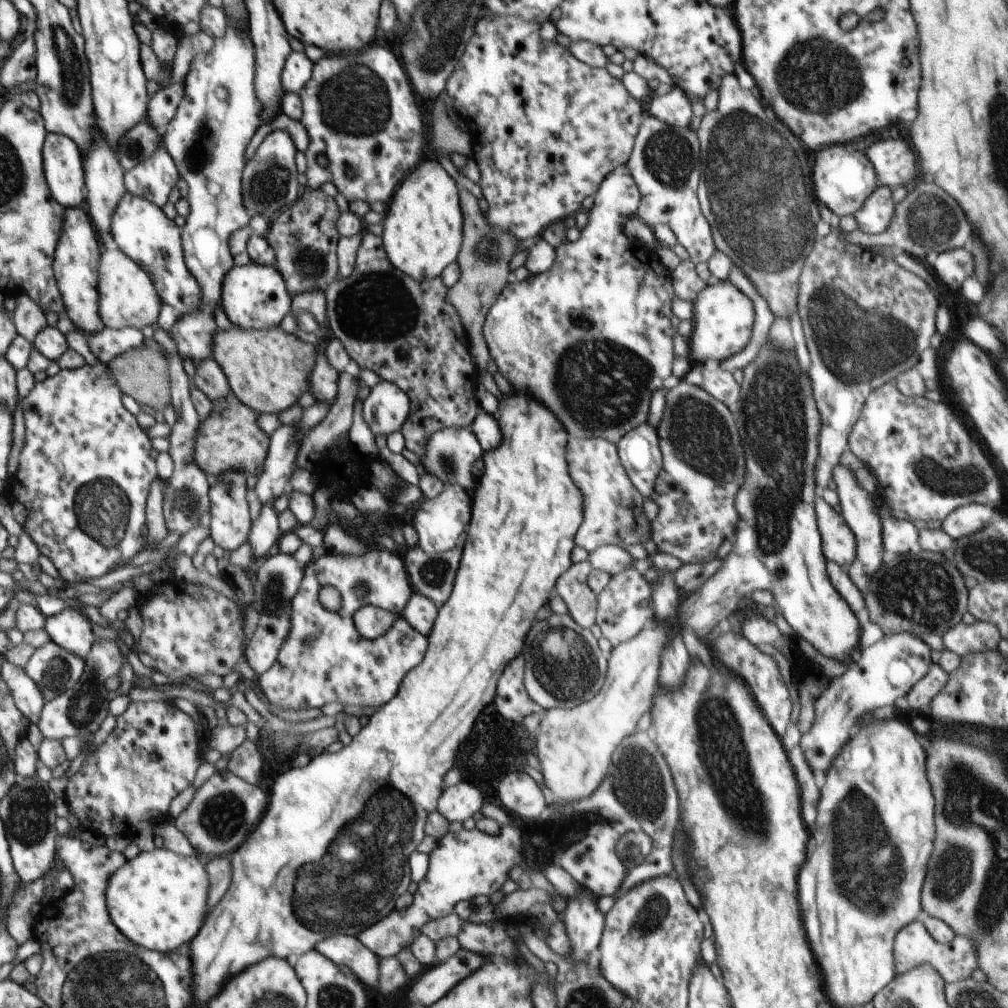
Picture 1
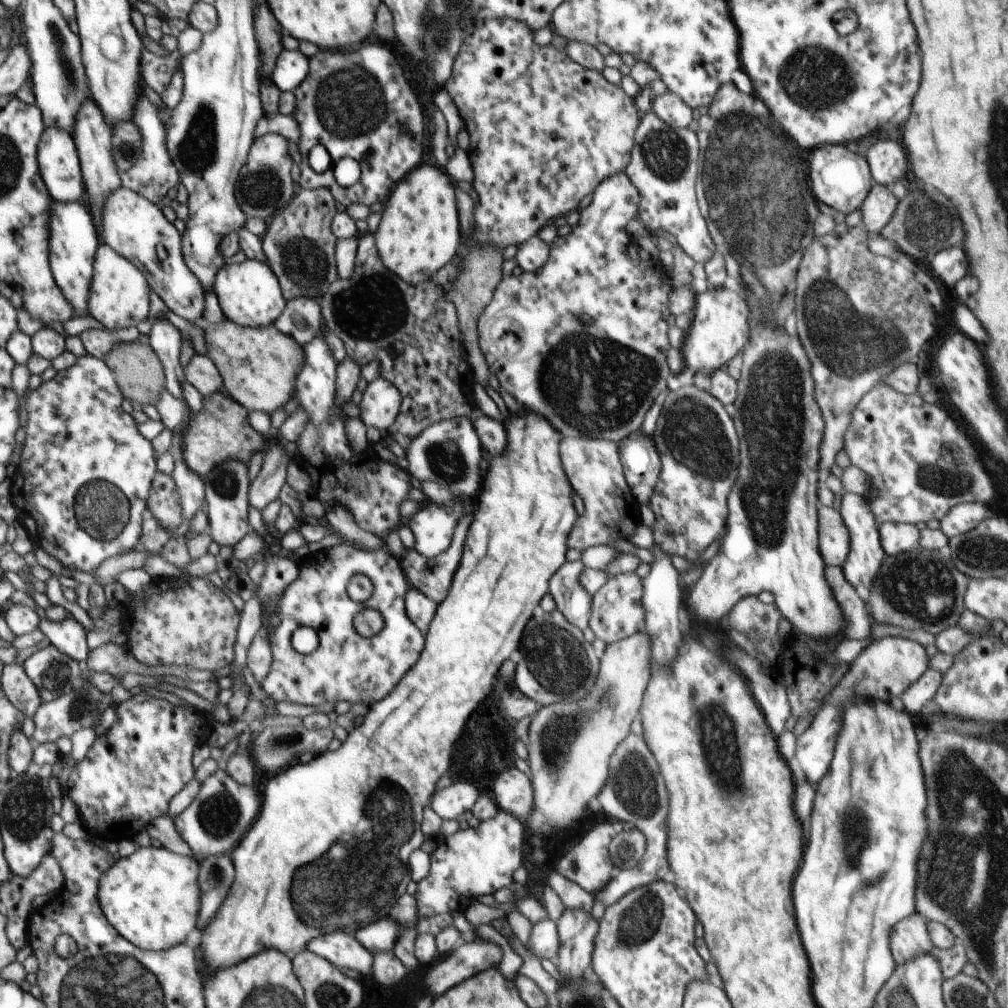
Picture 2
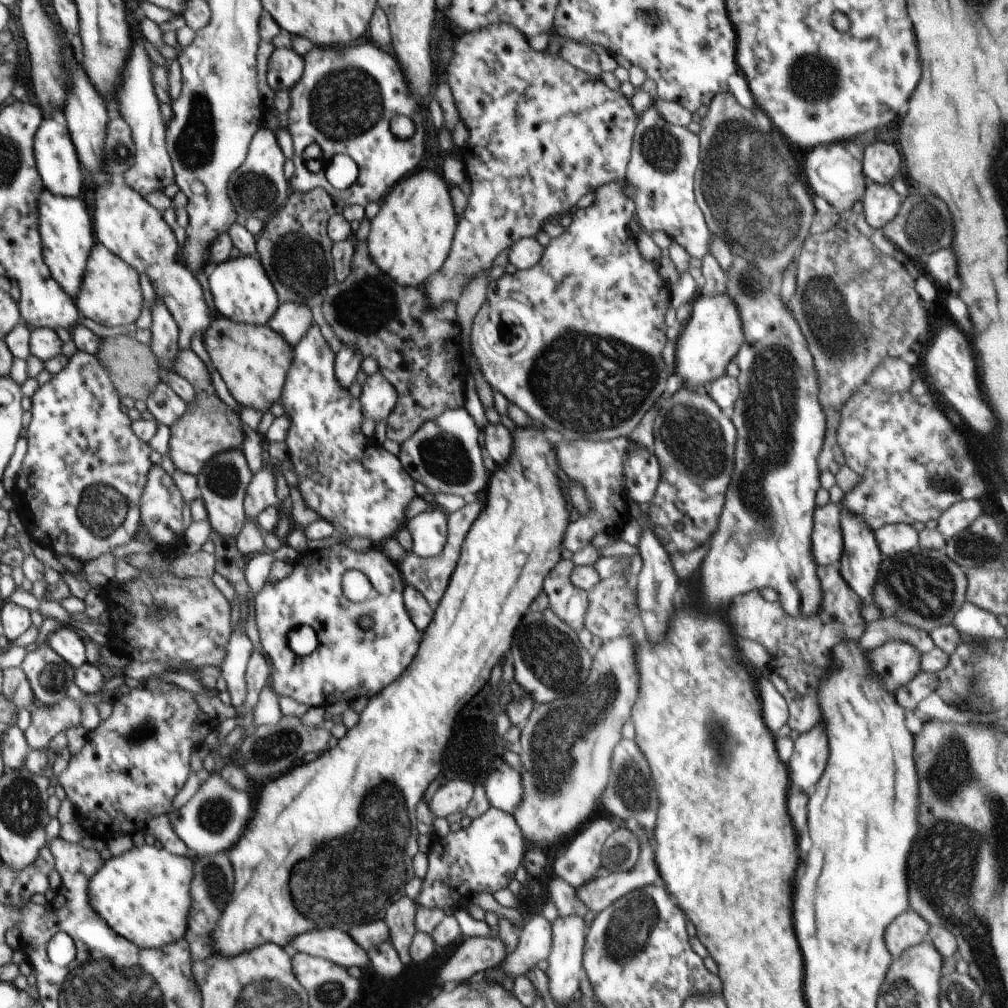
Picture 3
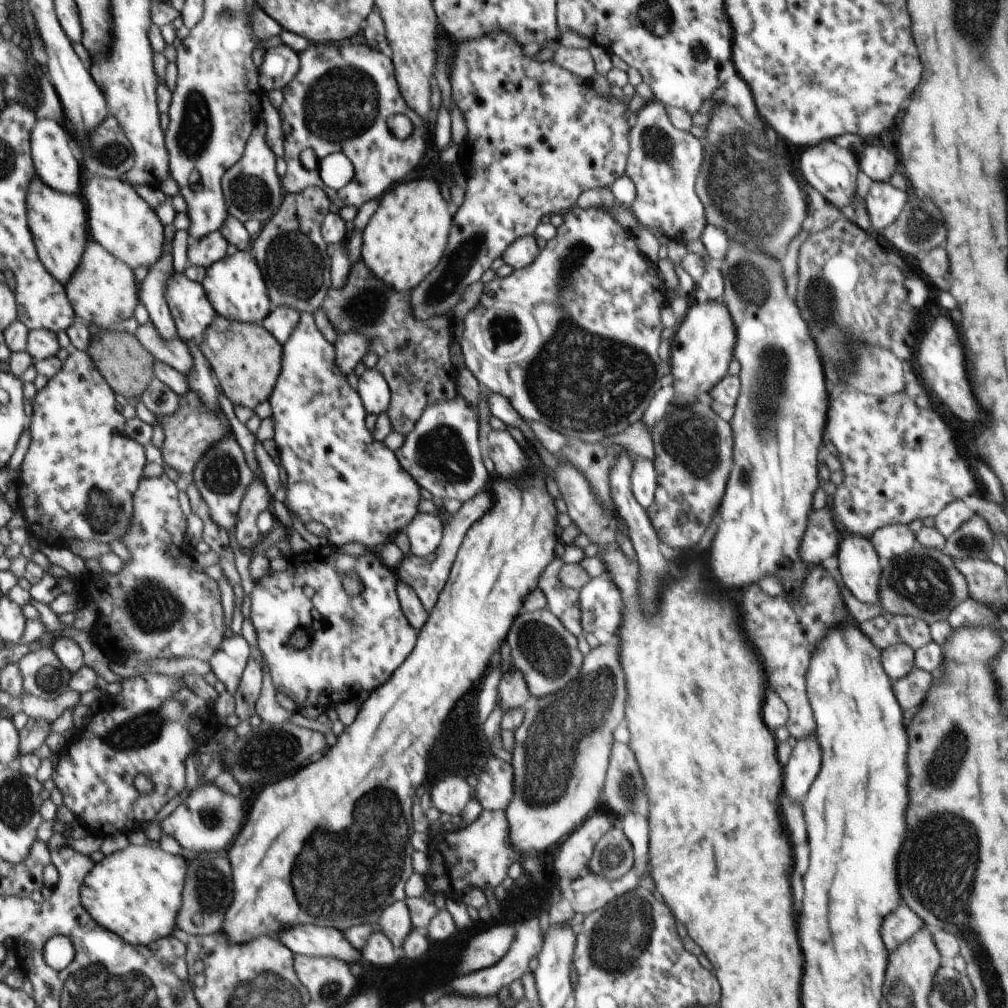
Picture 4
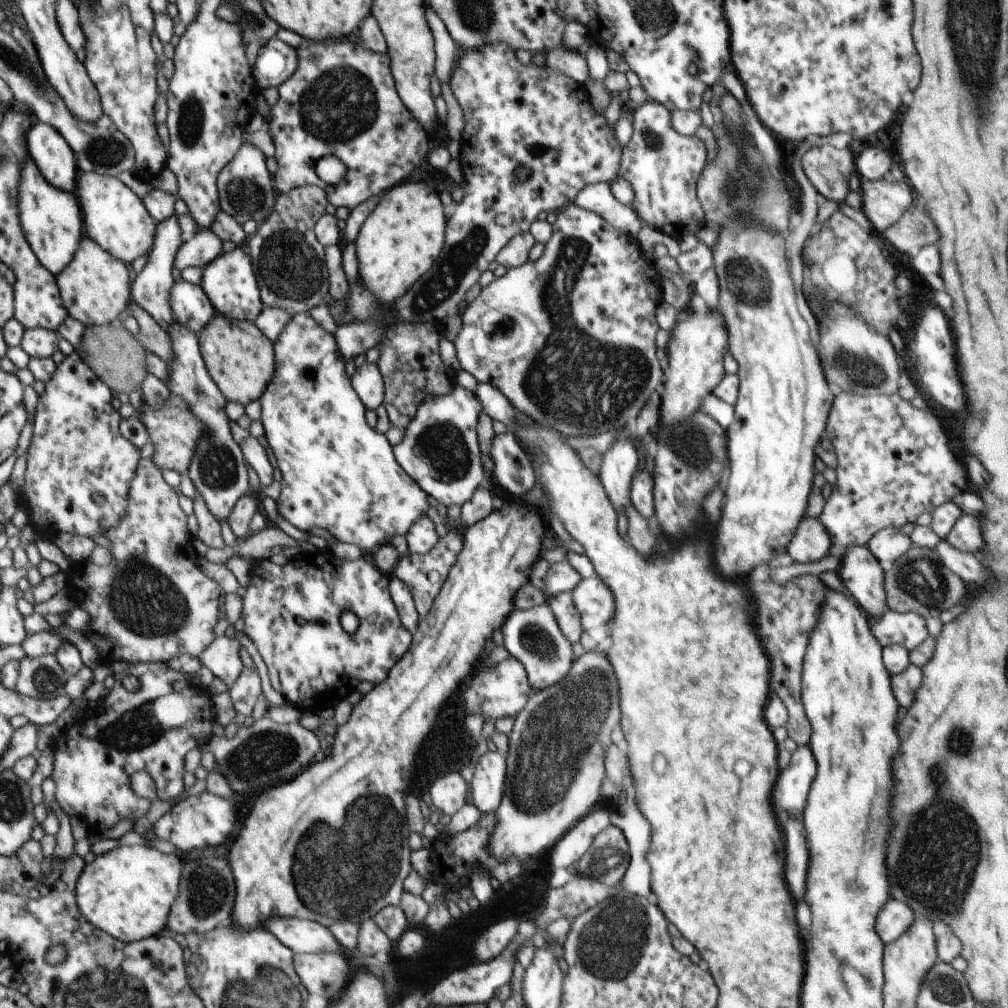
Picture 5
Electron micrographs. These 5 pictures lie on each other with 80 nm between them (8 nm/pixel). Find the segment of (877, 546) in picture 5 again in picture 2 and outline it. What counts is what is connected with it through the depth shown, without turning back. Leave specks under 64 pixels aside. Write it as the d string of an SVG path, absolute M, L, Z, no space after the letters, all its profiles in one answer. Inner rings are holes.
M883 522L879 527L882 548L886 556L908 552L919 544L919 530L912 523Z

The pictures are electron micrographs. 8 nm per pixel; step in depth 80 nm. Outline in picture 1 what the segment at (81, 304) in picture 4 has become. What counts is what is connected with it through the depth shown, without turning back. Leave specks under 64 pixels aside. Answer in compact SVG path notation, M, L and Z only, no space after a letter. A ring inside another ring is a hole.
M106 248L98 264L98 274L98 314L101 314L102 322L107 328L133 327L141 330L144 326L157 323L162 300L147 272L124 252Z

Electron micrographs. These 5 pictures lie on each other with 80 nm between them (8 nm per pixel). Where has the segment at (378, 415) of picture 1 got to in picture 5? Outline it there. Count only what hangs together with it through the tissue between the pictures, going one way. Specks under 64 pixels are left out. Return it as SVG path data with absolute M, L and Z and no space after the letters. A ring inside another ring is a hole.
M359 361L351 383L367 410L376 410L383 404L385 382L377 363Z

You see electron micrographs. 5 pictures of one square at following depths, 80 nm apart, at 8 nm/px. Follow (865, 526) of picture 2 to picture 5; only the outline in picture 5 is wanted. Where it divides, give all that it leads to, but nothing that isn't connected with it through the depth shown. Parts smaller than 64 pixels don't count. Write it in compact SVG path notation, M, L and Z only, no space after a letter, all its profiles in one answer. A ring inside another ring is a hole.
M852 545L845 548L839 577L851 598L868 614L878 618L886 610L885 571L867 547Z

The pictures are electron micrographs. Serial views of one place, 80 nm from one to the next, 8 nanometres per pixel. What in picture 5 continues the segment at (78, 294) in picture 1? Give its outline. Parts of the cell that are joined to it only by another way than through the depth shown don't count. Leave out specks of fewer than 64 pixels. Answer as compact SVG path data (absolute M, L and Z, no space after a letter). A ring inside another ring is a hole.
M27 157L22 165L22 182L19 186L19 214L27 241L42 266L54 276L70 266L82 242L82 216L76 197L50 184L31 157Z

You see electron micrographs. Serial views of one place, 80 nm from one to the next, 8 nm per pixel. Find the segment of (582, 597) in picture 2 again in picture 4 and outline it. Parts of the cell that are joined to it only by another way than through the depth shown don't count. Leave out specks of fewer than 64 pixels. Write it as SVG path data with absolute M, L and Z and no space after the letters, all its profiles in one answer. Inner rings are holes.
M556 557L540 578L540 590L547 598L549 611L577 638L583 632L579 589L562 584L559 574L565 564L562 558Z

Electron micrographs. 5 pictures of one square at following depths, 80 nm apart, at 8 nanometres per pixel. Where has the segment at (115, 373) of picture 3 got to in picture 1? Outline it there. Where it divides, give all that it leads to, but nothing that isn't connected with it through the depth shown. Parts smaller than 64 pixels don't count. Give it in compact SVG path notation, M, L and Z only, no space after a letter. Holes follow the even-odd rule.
M132 348L107 365L111 374L117 379L118 386L127 396L132 397L138 405L150 411L163 412L166 406L171 403L170 378L168 376L168 362L160 350L154 348Z

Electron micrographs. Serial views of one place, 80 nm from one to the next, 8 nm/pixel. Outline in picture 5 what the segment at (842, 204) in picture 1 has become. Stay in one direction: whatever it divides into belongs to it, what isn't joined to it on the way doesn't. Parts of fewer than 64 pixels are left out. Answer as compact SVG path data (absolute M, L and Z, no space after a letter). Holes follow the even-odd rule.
M829 143L812 147L801 159L802 168L812 186L828 200L845 202L850 192L849 176L856 172L850 148L838 149Z

